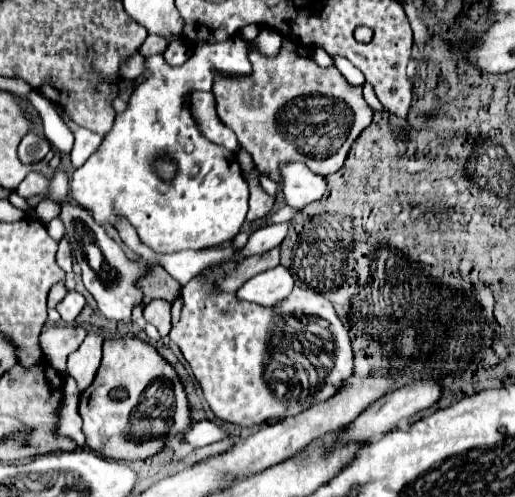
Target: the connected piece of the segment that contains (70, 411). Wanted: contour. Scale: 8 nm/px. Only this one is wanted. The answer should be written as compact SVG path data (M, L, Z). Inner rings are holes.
M65 396L59 410L59 432L71 436L79 446L83 446L82 418L79 414L79 396Z

